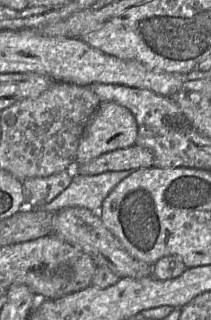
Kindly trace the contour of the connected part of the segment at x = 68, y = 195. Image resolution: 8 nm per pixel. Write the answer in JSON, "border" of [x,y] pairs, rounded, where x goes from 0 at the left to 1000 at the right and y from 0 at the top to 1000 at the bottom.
{"border":[[[507,534],[460,547],[389,547],[346,538],[332,578],[289,606],[213,641],[152,650],[265,666],[313,650],[393,647],[469,663],[512,606],[630,534]]]}

